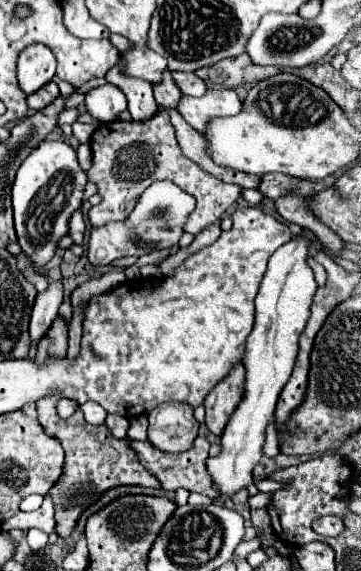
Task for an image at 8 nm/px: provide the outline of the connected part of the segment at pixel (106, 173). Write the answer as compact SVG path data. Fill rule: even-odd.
M158 111L152 119L146 121L104 123L94 131L90 145L92 167L88 171L88 179L98 185L98 193L102 197L102 203L88 211L88 221L92 227L102 227L110 221L122 221L132 213L144 189L148 189L158 179L166 179L176 183L196 199L196 209L184 223L184 231L196 235L206 225L218 221L220 215L240 197L242 191L242 187L224 183L214 175L206 173L182 153L176 141L174 127L170 123L170 115L166 111Z

